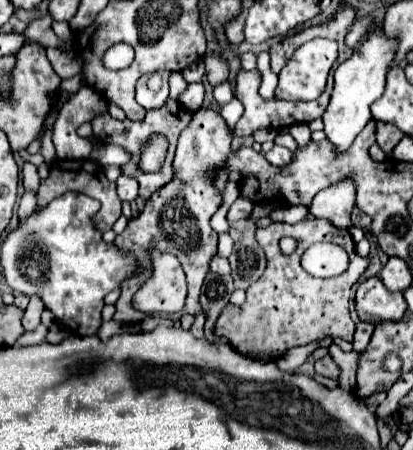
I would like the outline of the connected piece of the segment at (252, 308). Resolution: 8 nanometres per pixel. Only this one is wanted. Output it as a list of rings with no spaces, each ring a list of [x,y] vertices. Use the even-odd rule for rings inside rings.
[[[303,219],[295,225],[287,223],[271,223],[269,227],[257,229],[257,241],[263,247],[267,255],[267,269],[261,275],[257,283],[253,283],[247,289],[247,299],[243,305],[227,305],[217,321],[217,335],[223,335],[229,339],[231,347],[247,357],[255,359],[269,359],[275,361],[283,357],[289,349],[307,345],[311,341],[317,341],[325,335],[331,337],[343,337],[347,341],[353,341],[355,323],[349,315],[349,299],[351,299],[351,287],[359,281],[363,271],[367,269],[367,259],[359,257],[355,253],[355,243],[347,229],[337,229],[325,219]],[[281,237],[295,237],[299,241],[299,247],[291,255],[283,255],[279,251],[279,239]],[[313,243],[337,243],[343,245],[345,251],[351,257],[349,269],[331,279],[315,279],[311,277],[301,265],[301,253],[313,245]]]

